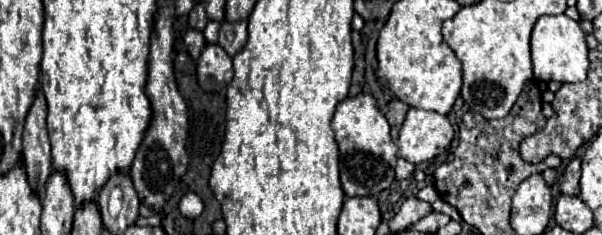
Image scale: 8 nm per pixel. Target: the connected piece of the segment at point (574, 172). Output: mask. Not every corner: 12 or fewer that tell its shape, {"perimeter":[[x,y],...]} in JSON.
{"perimeter":[[581,159],[567,165],[559,189],[563,195],[579,193]]}

